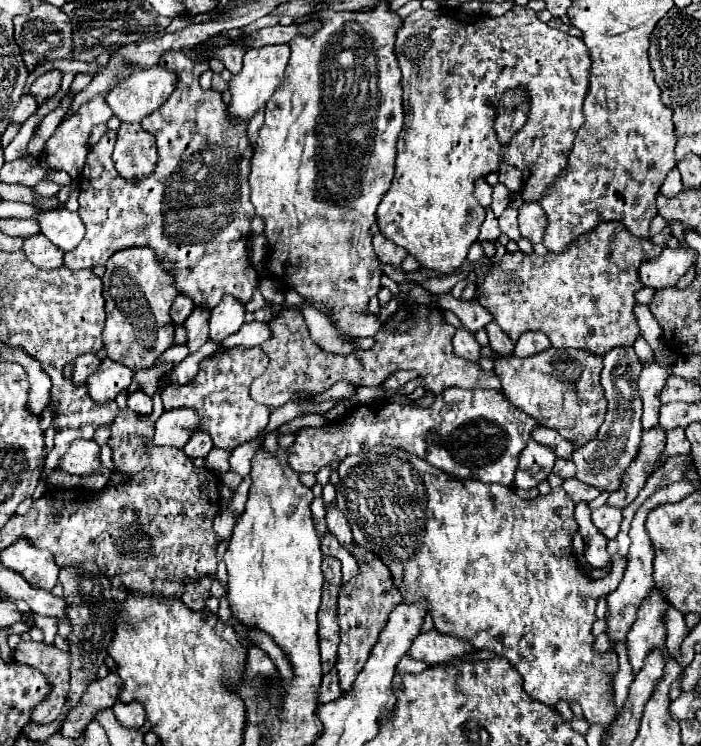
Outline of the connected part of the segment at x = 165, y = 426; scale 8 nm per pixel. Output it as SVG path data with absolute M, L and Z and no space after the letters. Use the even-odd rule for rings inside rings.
M193 408L165 410L155 422L153 444L183 448L197 426L199 426L199 416Z

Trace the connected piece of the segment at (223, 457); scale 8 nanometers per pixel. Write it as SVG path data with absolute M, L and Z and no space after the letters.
M213 448L213 450L209 452L209 456L203 458L205 468L209 468L209 470L213 470L213 472L217 472L217 474L223 474L223 472L229 470L227 460L229 460L229 452L227 452L227 450L219 450L219 448Z

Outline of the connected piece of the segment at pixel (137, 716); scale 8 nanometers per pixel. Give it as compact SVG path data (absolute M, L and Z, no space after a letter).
M117 700L113 704L113 712L115 712L115 718L121 726L127 726L127 728L141 728L143 722L145 722L145 710L139 702L131 702L131 704L123 704L121 700Z

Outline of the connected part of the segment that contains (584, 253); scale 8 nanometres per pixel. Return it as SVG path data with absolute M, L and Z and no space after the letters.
M609 222L599 224L593 232L585 236L577 236L573 244L565 252L559 254L523 254L505 252L501 264L495 266L495 258L487 258L487 274L483 276L483 284L477 288L477 302L493 314L493 320L501 326L501 330L515 342L527 330L541 330L549 336L551 346L555 348L585 348L593 354L603 356L615 346L633 346L639 336L639 326L633 314L637 304L635 292L643 288L641 280L637 280L637 270L643 262L657 258L663 252L663 246L653 244L651 240L635 238L623 224Z

